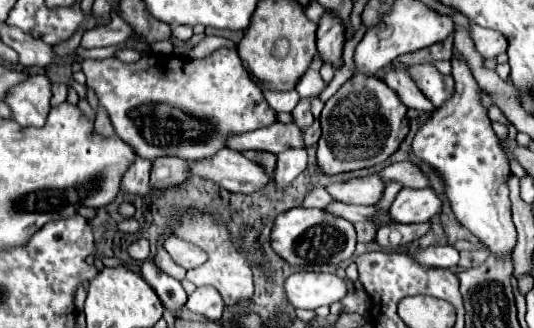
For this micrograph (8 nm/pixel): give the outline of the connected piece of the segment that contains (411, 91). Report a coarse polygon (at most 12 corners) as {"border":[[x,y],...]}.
{"border":[[393,62],[383,80],[407,108],[433,114],[437,108]]}

